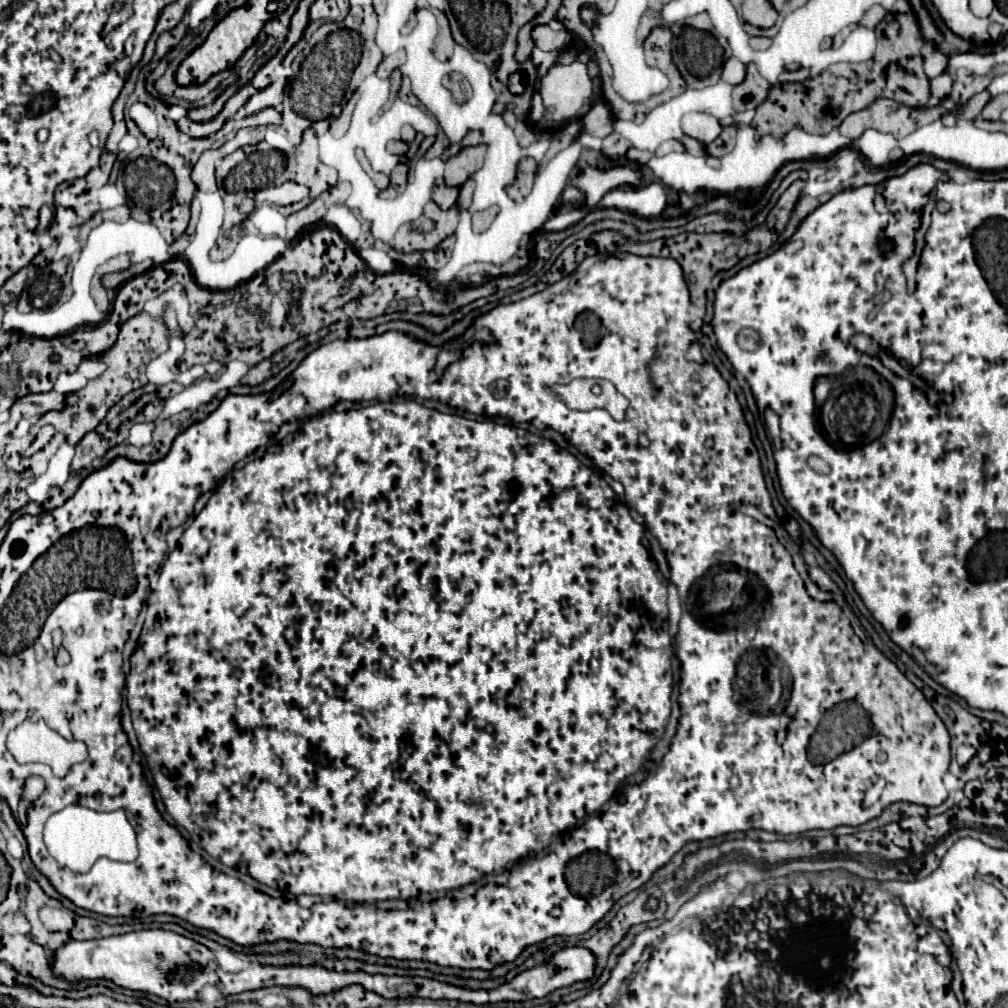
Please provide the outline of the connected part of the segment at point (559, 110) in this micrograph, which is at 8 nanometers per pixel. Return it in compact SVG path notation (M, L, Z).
M578 61L572 65L554 65L540 81L540 95L544 111L554 121L574 117L592 95L592 79L586 65Z

